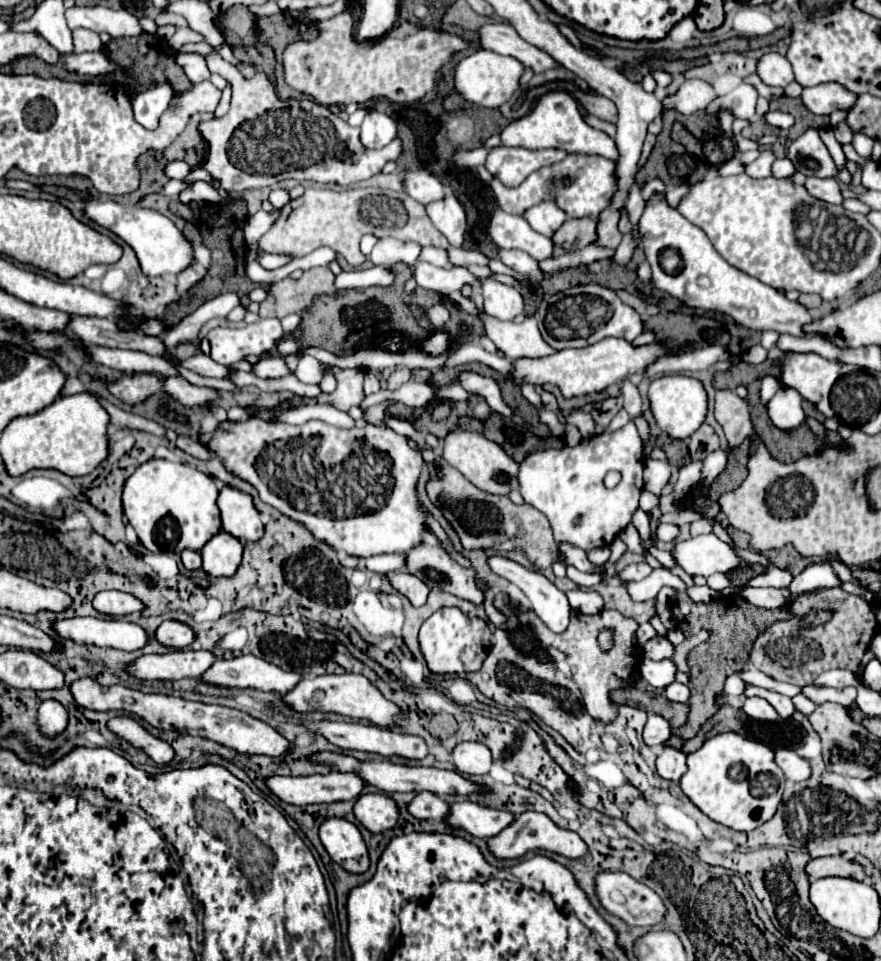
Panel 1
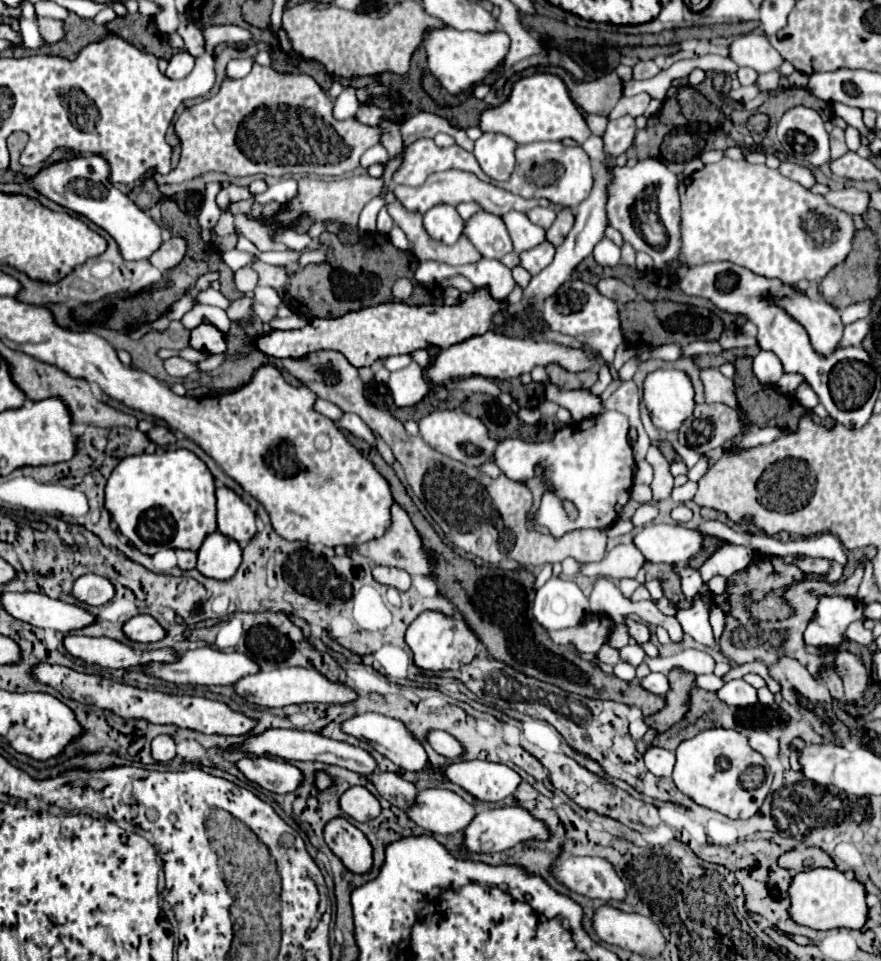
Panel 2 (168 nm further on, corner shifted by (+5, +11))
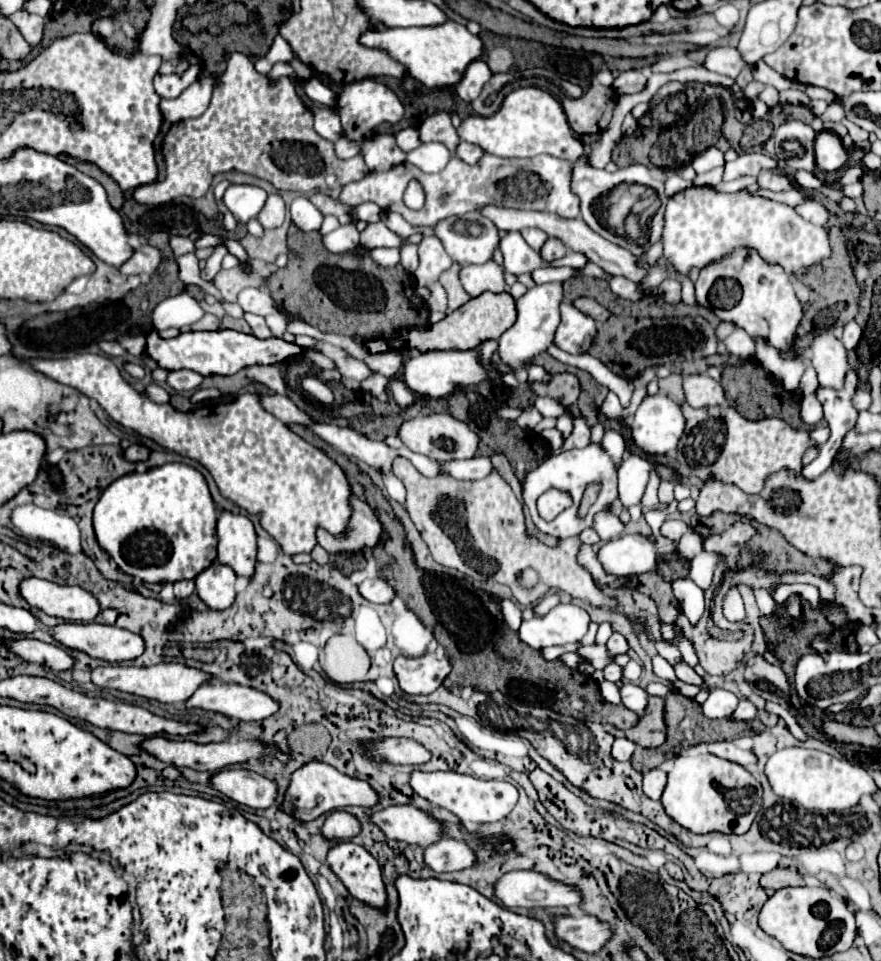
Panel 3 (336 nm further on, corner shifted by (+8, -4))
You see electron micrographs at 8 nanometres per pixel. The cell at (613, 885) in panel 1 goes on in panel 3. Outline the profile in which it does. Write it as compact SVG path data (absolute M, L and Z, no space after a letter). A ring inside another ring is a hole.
M529 870L529 872L509 872L497 882L495 894L509 908L513 906L563 906L581 908L583 894L579 888L553 880L547 874Z

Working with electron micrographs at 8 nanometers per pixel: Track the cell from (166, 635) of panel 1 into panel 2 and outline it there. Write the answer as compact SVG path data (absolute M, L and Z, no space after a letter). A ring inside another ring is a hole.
M136 615L124 623L124 635L130 641L152 643L152 641L160 641L166 633L160 627L160 623L156 619L152 619L150 615Z

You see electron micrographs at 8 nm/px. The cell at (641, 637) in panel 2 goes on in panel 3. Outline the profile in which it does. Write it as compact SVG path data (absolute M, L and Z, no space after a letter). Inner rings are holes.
M613 632L611 638L609 638L609 642L607 642L607 648L609 648L609 652L611 652L613 656L617 656L617 654L627 654L629 642L627 642L627 638L625 638L623 634Z

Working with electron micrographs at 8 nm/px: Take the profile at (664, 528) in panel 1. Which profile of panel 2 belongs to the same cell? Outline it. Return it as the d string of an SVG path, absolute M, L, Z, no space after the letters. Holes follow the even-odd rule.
M644 503L644 505L640 505L640 507L634 511L634 515L630 517L630 521L632 521L634 527L642 527L642 525L646 525L646 523L652 523L656 515L658 515L658 509L656 509L654 505Z

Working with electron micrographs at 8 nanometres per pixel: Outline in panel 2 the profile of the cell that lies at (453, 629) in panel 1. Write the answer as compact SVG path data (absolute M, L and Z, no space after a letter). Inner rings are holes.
M426 611L408 627L406 643L412 649L416 667L428 671L448 671L458 669L462 663L470 663L476 655L480 641L462 619L454 621L452 617L446 617L438 611Z

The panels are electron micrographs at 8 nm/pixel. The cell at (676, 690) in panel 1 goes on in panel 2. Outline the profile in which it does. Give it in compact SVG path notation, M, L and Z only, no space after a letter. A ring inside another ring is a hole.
M650 673L650 675L646 675L644 679L640 679L640 685L646 691L654 693L654 695L664 695L668 691L668 679L662 673Z

